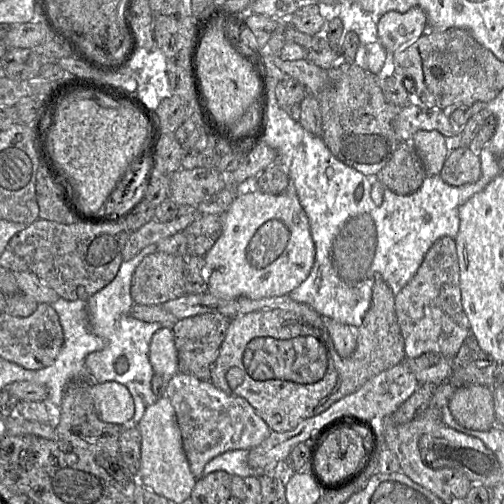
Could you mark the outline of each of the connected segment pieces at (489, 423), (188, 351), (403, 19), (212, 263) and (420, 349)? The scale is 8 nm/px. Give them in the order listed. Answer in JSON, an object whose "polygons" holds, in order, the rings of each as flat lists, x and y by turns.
{"polygons":[[[456,387,448,407,454,419,465,428,486,431,496,425,492,387]],[[204,313,178,320,172,331,177,350,179,371,191,374,201,380,210,380,212,368,231,320,220,313]],[[418,7,404,13,389,11,377,18,378,40,391,53,418,40,426,30,427,15]],[[260,190,240,194,223,215,223,232,204,259,202,276,208,285,208,293,216,297,257,300,288,295,307,279,315,262,315,244,308,216,292,190,279,195]],[[444,236,429,248,415,275,395,295,397,320,404,338,405,357,440,353,452,359,471,333,461,302,459,262,455,239]]]}

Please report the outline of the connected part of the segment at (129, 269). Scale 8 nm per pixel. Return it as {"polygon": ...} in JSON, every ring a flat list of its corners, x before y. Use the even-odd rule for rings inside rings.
{"polygon":[[151,244,143,248,131,260,123,261,111,283,87,300,91,330,105,341,105,347,87,355,86,368,96,383,115,381,129,389,135,404,132,425,137,425,147,408,159,399,151,386,154,370,149,361,149,347,153,334,162,328,162,324,143,322,130,314,133,306,130,292,133,273,144,257,155,252,157,252,157,244],[121,355,126,356,130,363,129,370,124,374,118,374,115,370,115,362]]}

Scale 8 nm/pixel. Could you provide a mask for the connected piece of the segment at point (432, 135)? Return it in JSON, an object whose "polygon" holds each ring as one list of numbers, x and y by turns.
{"polygon":[[418,131,410,141,427,176,438,175,447,157,445,137,438,131]]}

